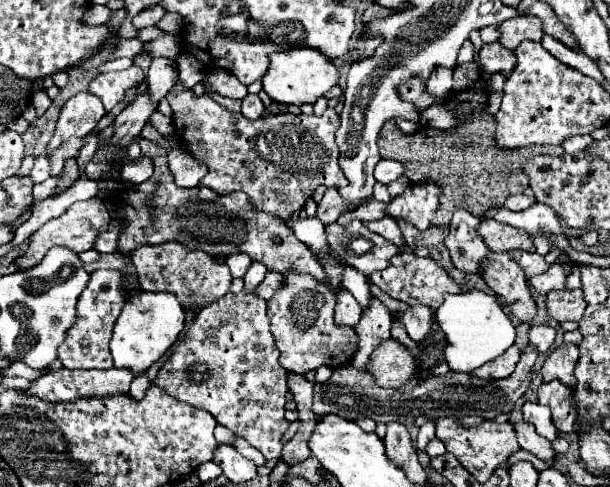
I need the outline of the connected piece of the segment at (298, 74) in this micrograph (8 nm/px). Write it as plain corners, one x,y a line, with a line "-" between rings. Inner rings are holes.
293,48
287,52
273,52
267,74
263,76
263,90
281,104
315,104
315,100
327,94
339,84
339,68
323,52
315,48

